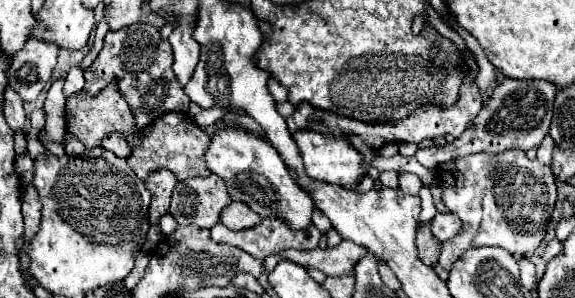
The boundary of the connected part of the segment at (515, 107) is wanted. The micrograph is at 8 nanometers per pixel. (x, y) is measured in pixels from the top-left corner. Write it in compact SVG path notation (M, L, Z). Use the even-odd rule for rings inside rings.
M505 78L489 96L489 102L477 114L477 120L451 144L431 146L425 150L417 150L417 162L427 168L437 168L441 162L455 160L457 156L469 156L477 152L499 154L511 148L531 150L541 144L545 134L549 132L551 116L553 116L553 100L557 94L557 86L545 80L509 80Z

